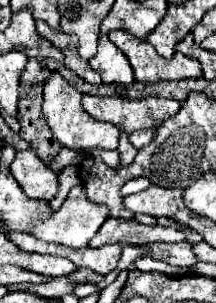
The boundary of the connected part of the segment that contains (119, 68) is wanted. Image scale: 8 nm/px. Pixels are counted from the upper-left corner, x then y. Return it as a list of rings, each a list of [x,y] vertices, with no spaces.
[[[100,34],[98,52],[88,62],[100,74],[102,82],[118,82],[122,86],[128,86],[134,80],[130,62],[118,48],[114,48],[114,44],[108,40],[106,34]]]

